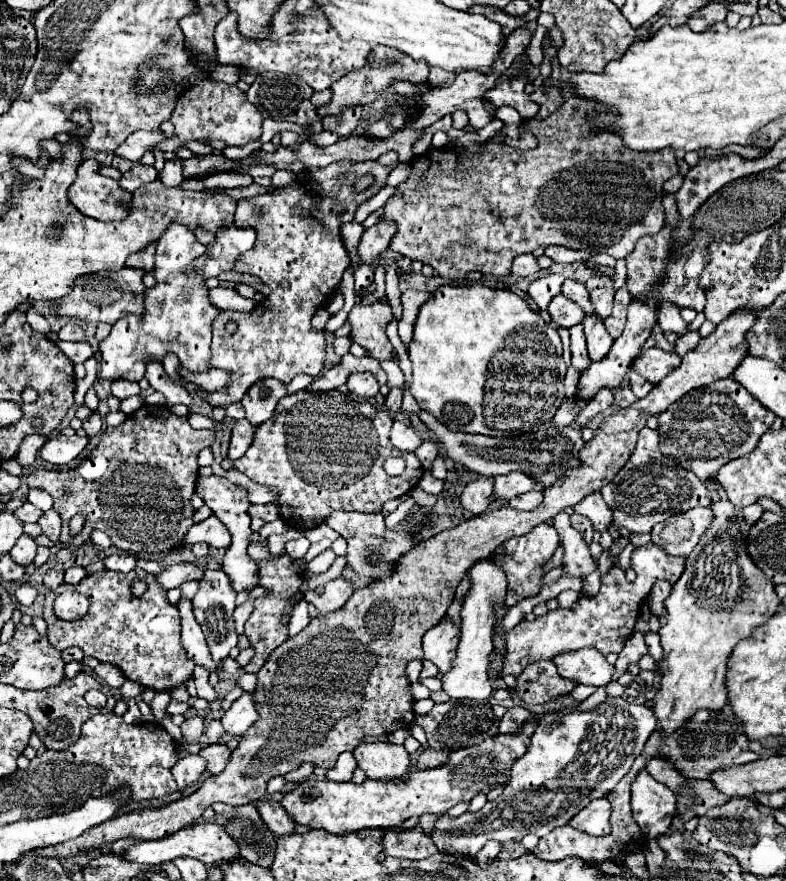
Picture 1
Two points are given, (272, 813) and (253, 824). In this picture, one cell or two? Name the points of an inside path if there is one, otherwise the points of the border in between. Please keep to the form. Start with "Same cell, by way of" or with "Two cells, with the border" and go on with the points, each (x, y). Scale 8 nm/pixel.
Two cells, with the border (255, 803), (256, 808), (259, 810), (259, 813), (263, 818), (263, 821), (267, 824), (267, 827), (276, 836), (278, 836), (278, 838)

